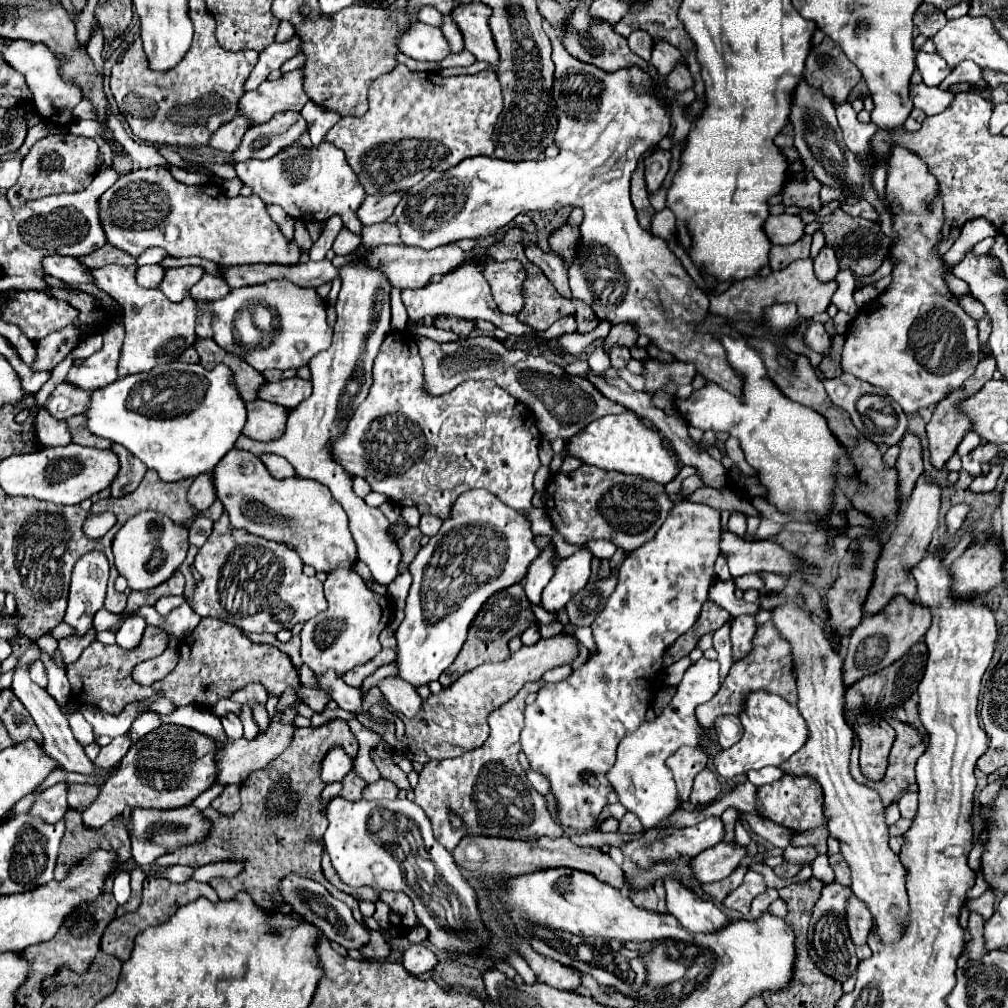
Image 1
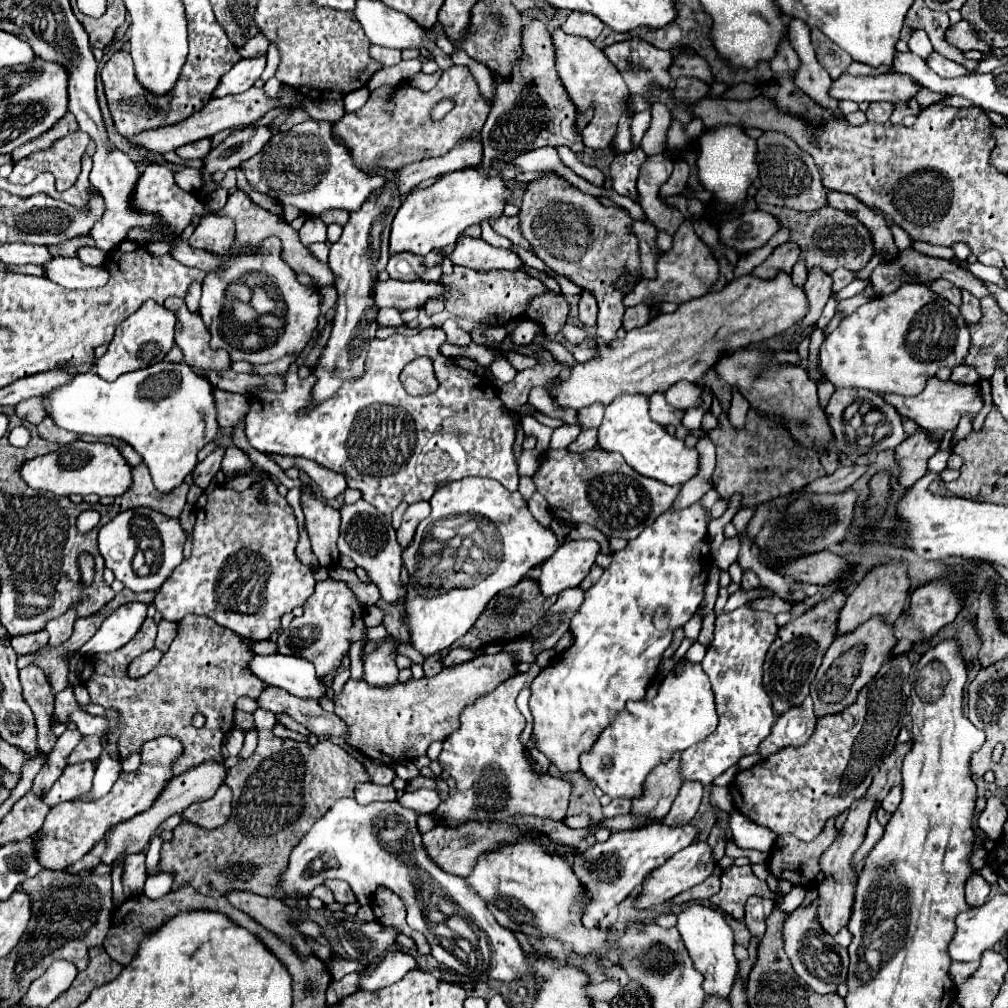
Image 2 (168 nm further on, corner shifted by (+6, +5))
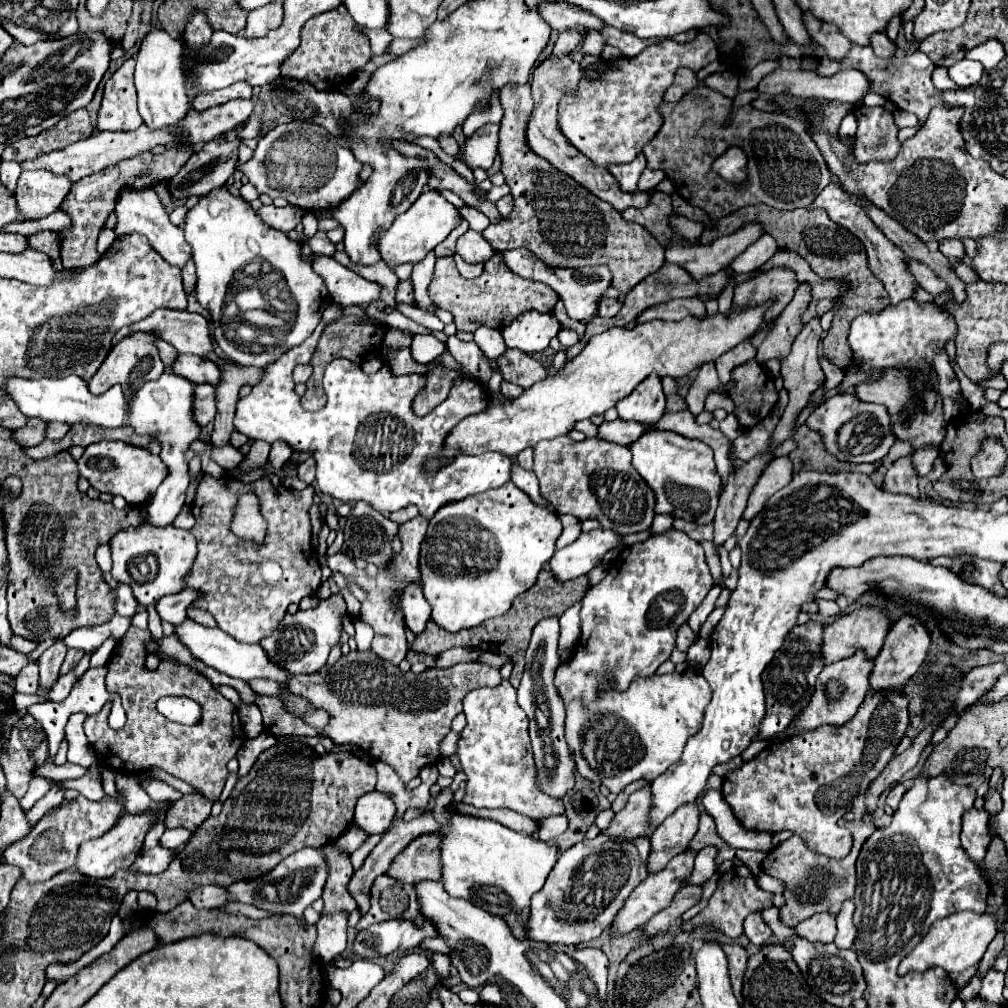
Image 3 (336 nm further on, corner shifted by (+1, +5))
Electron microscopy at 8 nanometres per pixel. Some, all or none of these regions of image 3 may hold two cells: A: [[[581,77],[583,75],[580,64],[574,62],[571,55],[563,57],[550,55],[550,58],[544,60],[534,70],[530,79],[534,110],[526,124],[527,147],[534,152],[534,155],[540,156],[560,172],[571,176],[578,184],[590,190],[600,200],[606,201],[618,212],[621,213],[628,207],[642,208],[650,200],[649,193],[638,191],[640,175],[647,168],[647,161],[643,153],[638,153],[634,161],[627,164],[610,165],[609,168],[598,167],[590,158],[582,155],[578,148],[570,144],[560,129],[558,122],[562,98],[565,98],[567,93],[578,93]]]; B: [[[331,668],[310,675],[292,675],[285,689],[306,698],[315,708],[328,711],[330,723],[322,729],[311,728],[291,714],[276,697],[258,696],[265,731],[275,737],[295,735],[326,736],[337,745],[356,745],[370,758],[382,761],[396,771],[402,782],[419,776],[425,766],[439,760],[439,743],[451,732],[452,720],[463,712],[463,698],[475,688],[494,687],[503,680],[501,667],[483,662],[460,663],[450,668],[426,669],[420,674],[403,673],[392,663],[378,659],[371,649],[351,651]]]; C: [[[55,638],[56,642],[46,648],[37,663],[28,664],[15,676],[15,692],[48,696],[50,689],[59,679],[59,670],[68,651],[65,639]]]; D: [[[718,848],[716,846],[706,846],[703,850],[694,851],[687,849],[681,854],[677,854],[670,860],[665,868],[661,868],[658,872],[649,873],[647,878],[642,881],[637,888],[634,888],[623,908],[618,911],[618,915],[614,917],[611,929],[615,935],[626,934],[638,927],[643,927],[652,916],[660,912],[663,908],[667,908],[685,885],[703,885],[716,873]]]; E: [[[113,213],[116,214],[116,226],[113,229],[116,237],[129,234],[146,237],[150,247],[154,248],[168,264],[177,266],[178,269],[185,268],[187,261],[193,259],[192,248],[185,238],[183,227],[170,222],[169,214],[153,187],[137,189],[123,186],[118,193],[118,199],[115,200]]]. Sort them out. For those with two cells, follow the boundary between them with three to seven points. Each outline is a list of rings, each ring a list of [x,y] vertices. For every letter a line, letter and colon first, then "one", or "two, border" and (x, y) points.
A: two, border (607, 168), (624, 191), (637, 191)
B: one
C: two, border (37, 663), (39, 682), (49, 689)
D: two, border (699, 851), (695, 856), (688, 883)
E: one

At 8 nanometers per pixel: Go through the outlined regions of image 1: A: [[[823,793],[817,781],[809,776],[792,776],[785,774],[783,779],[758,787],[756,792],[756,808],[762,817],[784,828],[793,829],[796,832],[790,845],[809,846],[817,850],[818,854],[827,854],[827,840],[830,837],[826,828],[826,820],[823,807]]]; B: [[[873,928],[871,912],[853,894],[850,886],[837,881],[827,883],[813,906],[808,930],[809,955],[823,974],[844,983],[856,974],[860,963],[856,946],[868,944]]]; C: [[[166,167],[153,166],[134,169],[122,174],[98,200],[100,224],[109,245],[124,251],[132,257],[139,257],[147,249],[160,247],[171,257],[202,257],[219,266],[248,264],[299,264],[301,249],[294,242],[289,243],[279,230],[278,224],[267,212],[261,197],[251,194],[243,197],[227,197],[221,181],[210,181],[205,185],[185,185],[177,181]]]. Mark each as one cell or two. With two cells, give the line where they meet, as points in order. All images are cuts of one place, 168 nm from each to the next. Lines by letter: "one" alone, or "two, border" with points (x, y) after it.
A: two, border (825, 826), (820, 825), (796, 832)
B: two, border (853, 894), (847, 901), (845, 915), (847, 931), (855, 946)
C: one

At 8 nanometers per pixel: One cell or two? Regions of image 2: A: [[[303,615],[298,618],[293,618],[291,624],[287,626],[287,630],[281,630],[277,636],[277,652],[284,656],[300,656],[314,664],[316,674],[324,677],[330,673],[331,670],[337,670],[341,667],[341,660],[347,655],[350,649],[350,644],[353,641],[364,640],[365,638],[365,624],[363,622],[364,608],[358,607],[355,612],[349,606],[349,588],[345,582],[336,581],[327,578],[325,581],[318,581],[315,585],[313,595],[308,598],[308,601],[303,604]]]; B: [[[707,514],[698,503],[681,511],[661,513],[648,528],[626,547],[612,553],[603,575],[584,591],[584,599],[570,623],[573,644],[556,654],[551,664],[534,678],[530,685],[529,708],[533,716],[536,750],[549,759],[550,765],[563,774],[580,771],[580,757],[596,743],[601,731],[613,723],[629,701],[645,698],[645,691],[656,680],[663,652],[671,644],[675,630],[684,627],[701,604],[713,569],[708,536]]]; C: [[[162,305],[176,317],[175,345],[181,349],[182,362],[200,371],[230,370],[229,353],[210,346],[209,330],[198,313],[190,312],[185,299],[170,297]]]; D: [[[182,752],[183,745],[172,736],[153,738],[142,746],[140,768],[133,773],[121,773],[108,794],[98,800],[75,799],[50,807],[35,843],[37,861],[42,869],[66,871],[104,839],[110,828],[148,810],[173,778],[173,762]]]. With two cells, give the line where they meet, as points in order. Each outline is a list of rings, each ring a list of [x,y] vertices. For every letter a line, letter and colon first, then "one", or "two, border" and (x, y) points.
A: one
B: one
C: one
D: one

